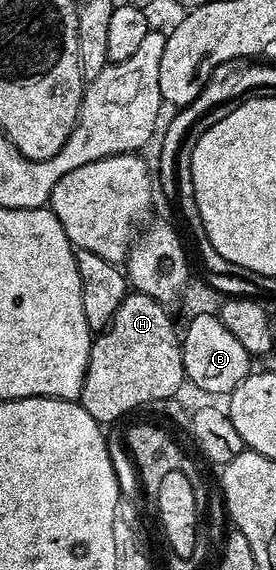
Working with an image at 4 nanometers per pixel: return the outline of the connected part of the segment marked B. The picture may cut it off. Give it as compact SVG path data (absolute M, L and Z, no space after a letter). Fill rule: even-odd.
M196 314L188 321L186 333L184 329L180 337L186 381L206 393L230 394L244 378L250 376L252 355L244 347L244 343L240 343L240 339L236 339L236 335L232 335L232 331L224 327L221 316Z

